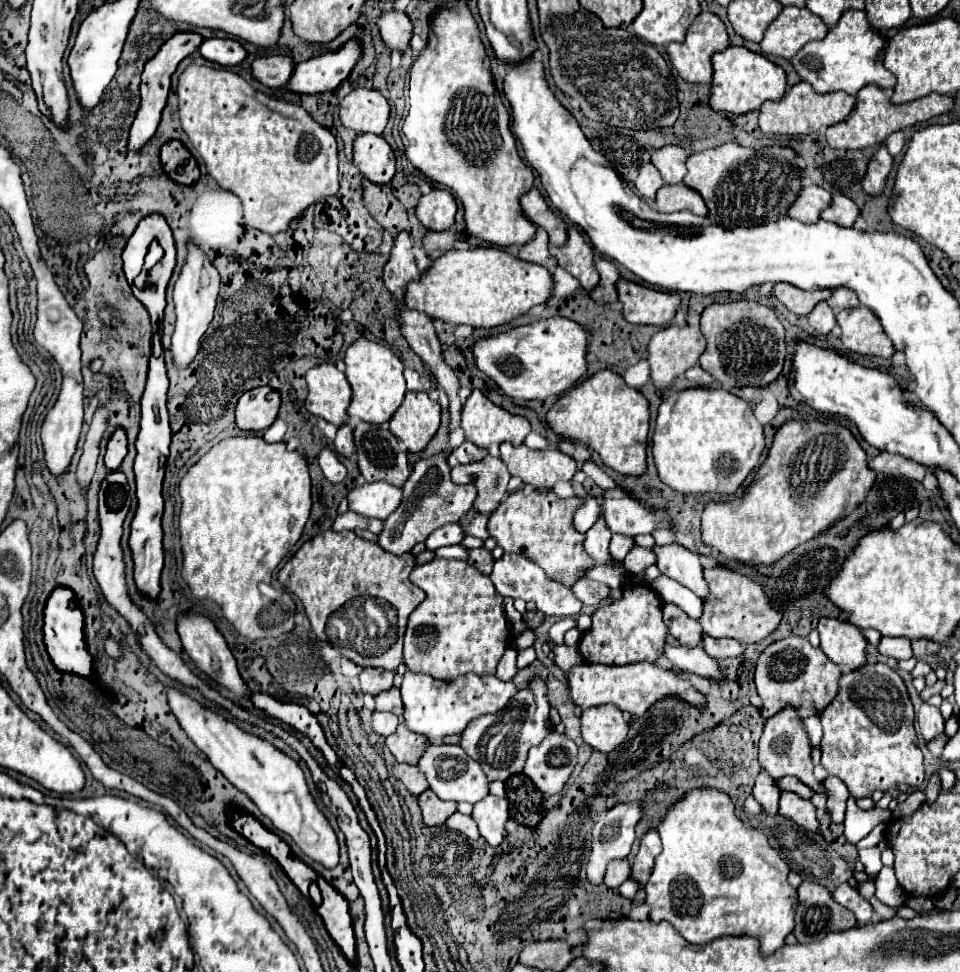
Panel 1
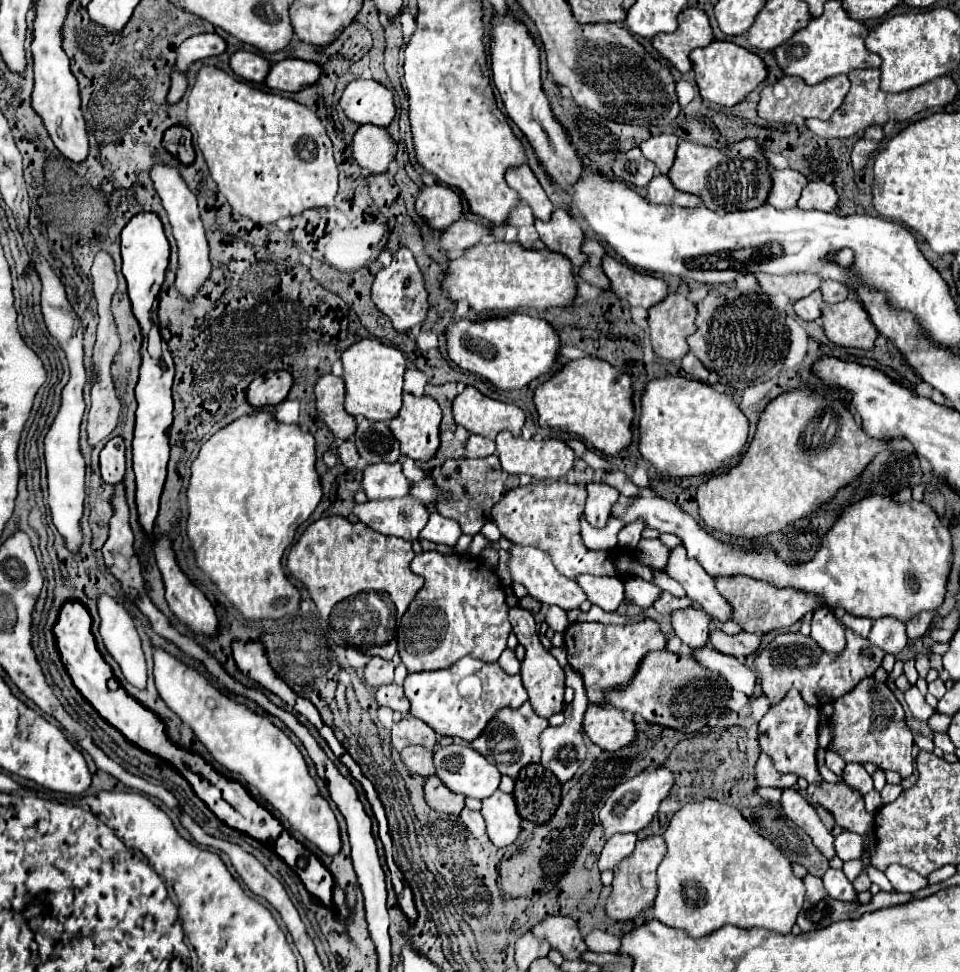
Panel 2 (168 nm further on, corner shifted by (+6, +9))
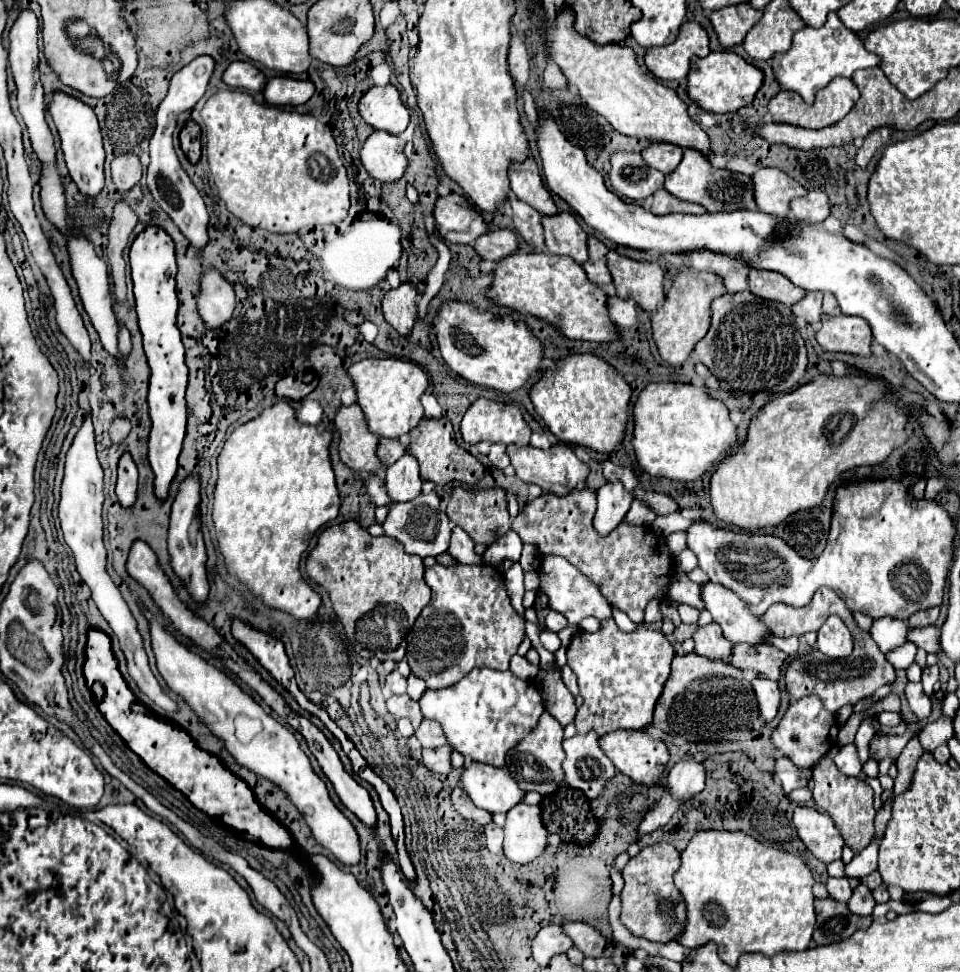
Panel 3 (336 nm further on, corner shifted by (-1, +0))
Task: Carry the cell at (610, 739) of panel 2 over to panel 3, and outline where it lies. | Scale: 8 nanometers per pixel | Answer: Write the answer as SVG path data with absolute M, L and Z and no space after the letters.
M611 731L609 735L603 735L599 739L603 753L613 761L613 765L627 777L631 777L637 783L655 785L659 777L663 777L663 769L669 761L667 745L659 739L653 739L645 735L643 731Z

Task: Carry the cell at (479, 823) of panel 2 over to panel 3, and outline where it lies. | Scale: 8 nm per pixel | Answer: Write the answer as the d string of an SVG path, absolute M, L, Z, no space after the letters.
M489 823L483 827L485 837L487 837L487 849L491 853L501 853L501 841L503 841L503 829L497 827L495 823Z

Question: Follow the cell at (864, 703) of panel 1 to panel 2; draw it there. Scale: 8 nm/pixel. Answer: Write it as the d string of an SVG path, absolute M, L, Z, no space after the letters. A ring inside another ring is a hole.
M866 678L860 682L852 694L846 694L834 700L834 716L830 720L832 728L832 742L828 748L836 750L846 762L872 762L882 770L894 770L902 778L908 778L914 770L912 764L912 732L906 726L904 710L893 692L885 682L876 682L874 678ZM872 692L882 692L885 700L889 701L892 710L872 710Z

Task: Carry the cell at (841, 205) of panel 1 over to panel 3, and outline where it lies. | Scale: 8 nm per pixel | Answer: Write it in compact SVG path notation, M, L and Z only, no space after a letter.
M809 191L803 199L793 199L791 201L791 213L797 221L819 225L831 213L829 197L823 191Z

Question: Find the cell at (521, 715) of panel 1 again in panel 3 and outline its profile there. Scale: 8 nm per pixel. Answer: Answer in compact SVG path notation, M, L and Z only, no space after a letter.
M545 711L537 727L525 739L521 739L521 743L517 743L517 747L509 753L509 759L505 759L505 767L513 767L513 779L517 779L517 785L523 791L537 791L541 795L551 795L565 785L561 769L565 753L561 749L561 741L563 741L563 727L555 717L551 717Z

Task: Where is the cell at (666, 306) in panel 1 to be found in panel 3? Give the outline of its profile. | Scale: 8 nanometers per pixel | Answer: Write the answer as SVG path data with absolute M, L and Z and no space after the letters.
M609 251L607 267L611 271L617 297L637 301L637 305L647 313L655 313L657 307L663 305L663 271L657 263L639 263L619 255L617 251Z

